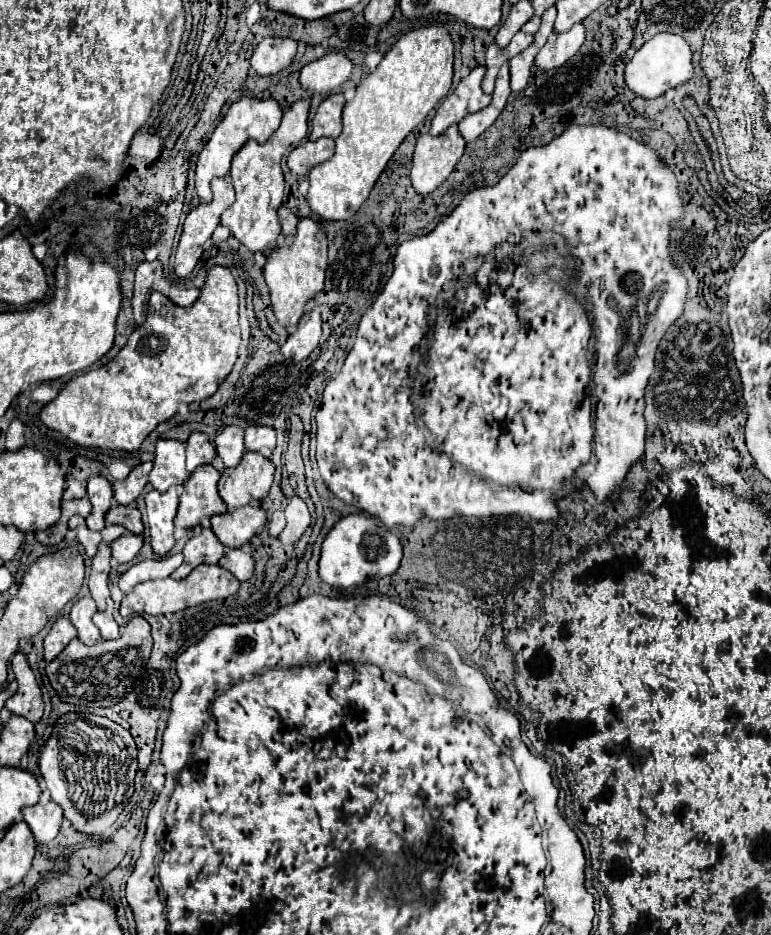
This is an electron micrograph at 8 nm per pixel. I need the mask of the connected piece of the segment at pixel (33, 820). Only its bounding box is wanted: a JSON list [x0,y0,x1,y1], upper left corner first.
[22,802,62,844]

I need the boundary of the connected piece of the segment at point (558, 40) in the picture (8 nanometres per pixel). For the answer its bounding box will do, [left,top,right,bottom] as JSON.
[536,22,586,70]

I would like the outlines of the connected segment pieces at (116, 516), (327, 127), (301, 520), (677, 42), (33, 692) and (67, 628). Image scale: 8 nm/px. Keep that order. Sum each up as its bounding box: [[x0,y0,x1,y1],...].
[[106,504,144,534],[310,94,346,140],[278,496,310,546],[626,32,694,98],[6,654,44,724],[44,618,78,662]]

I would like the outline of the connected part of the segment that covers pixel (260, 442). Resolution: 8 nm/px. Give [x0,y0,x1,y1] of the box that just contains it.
[244,426,276,456]

